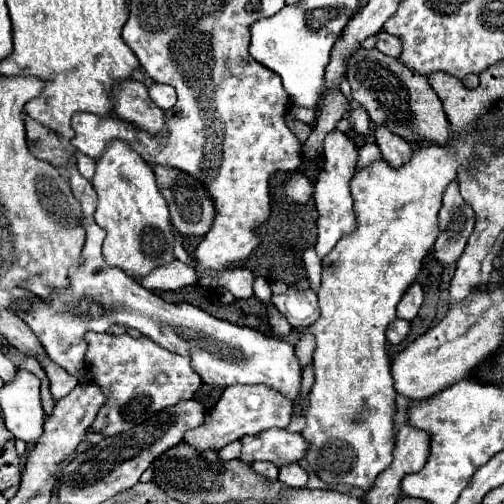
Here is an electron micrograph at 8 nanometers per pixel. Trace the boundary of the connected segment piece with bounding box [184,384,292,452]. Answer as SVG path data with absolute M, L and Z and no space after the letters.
M234 384L224 390L218 404L206 414L204 424L198 426L196 430L190 430L184 436L184 440L200 452L206 448L220 450L222 446L230 444L242 436L260 434L270 428L286 428L290 420L292 420L292 402L282 392L278 392L270 386L264 386L264 384L254 384L254 386Z

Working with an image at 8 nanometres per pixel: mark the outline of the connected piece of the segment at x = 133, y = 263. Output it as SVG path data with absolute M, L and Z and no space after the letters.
M110 140L104 154L96 160L96 174L92 180L98 192L96 222L106 230L104 258L112 266L124 268L128 276L142 278L156 266L174 260L174 236L170 232L170 216L164 196L156 186L156 176L148 164L128 148L124 140Z

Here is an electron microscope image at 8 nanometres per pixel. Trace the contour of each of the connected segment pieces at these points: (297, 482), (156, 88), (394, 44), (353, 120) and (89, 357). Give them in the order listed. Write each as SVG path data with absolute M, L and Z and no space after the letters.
M292 462L292 464L286 464L280 468L278 480L292 488L304 488L306 480L308 480L308 472L298 462Z
M152 84L148 88L148 92L150 92L152 102L162 110L168 110L168 108L172 108L176 104L176 90L172 86L168 86L168 84Z
M380 32L378 34L376 48L380 48L382 54L396 56L396 58L402 54L402 42L400 42L400 38L396 38L394 34L388 34L388 32Z
M354 108L354 110L350 110L348 120L350 120L352 132L356 132L356 134L360 134L360 136L366 136L366 134L368 134L368 130L370 130L370 118L368 118L368 114L366 114L364 108Z
M88 332L84 340L88 344L84 356L86 370L92 372L92 382L100 386L106 396L104 406L90 426L92 432L104 436L122 434L148 420L154 412L172 406L182 398L192 398L202 384L202 378L192 368L192 360L188 356L168 352L146 336L132 338L128 334L114 336Z

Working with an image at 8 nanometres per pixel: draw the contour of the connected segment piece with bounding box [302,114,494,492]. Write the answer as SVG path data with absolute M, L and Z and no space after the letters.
M486 114L478 122L478 132L468 136L464 142L456 142L444 148L416 148L412 162L400 170L392 170L384 160L374 162L374 166L368 166L368 170L356 174L350 182L358 226L356 234L342 238L332 248L328 258L322 260L322 286L318 292L322 316L310 326L316 338L314 390L308 394L308 406L304 412L306 426L302 430L302 436L308 442L304 460L308 468L328 486L346 484L368 492L374 486L378 474L392 464L392 450L396 446L396 390L386 356L386 328L396 320L396 306L400 298L416 280L424 258L434 246L438 236L438 212L446 186L456 180L460 166L468 166L474 144L484 136L492 122L494 116Z

